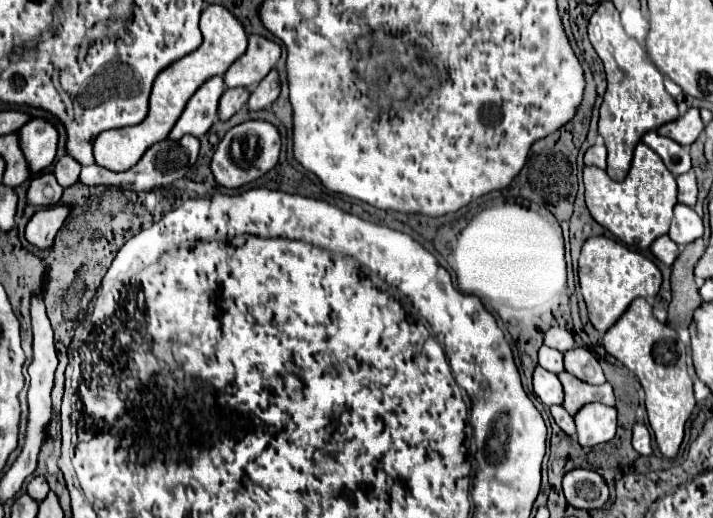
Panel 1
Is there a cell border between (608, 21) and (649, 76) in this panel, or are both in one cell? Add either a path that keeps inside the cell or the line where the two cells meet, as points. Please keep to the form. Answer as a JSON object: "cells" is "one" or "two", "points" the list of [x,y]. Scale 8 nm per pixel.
{"cells":"one","points":[[649,75]]}

